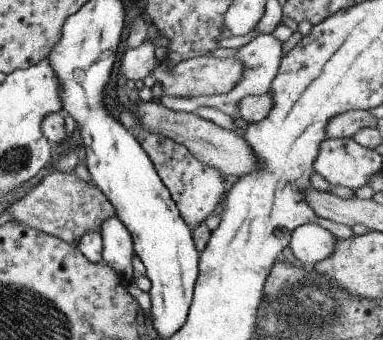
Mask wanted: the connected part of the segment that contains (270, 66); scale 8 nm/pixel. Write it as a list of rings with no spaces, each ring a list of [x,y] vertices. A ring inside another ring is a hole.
[[[264,34],[254,37],[250,43],[238,48],[234,59],[238,59],[238,61],[242,63],[242,79],[226,94],[191,98],[177,98],[164,95],[160,98],[160,104],[170,111],[185,113],[191,113],[198,107],[218,109],[218,111],[221,111],[224,115],[228,115],[228,117],[232,118],[236,125],[236,129],[233,131],[234,134],[238,135],[238,137],[243,137],[248,123],[242,120],[238,115],[238,101],[240,101],[242,97],[266,94],[270,90],[270,83],[272,83],[272,79],[276,77],[278,67],[280,67],[280,59],[282,59],[281,45],[282,43],[278,41],[276,37],[273,37],[271,34]]]

